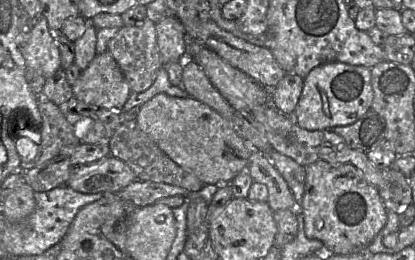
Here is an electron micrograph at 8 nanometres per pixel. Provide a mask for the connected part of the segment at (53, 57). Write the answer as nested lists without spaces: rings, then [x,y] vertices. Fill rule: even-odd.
[[[42,16],[35,22],[29,40],[20,46],[27,67],[37,71],[45,79],[61,69],[55,33],[58,32],[51,31],[46,17]]]

